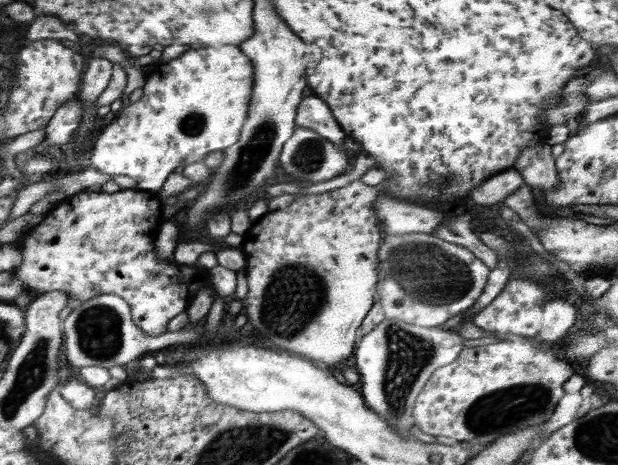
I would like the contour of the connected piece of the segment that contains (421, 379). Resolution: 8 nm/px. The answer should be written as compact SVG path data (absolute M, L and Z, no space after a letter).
M385 317L370 333L362 336L354 353L366 405L402 437L416 440L410 435L410 429L415 427L412 410L416 398L436 369L459 356L465 348L462 338L456 329L418 327Z

